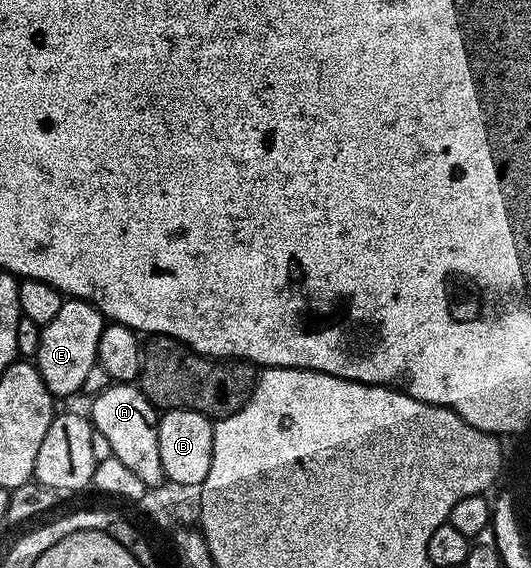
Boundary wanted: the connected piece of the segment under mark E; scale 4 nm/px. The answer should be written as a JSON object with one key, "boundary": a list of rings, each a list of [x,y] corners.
{"boundary":[[[66,298],[58,315],[40,328],[35,366],[47,389],[55,397],[78,394],[83,380],[92,367],[97,366],[97,346],[107,320],[86,299]]]}

